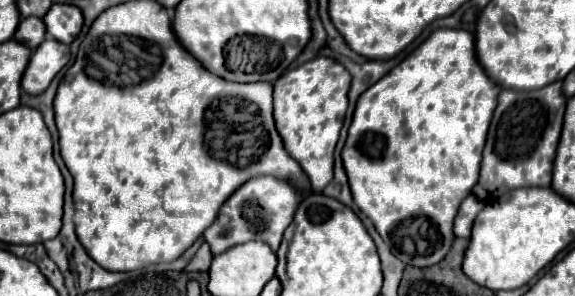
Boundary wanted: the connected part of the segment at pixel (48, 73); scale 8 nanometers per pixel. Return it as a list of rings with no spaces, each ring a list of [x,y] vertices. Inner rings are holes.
[[[45,39],[33,53],[27,63],[27,69],[21,79],[21,87],[29,95],[39,95],[43,93],[51,79],[61,71],[61,67],[69,61],[69,47],[55,41],[55,39]]]

